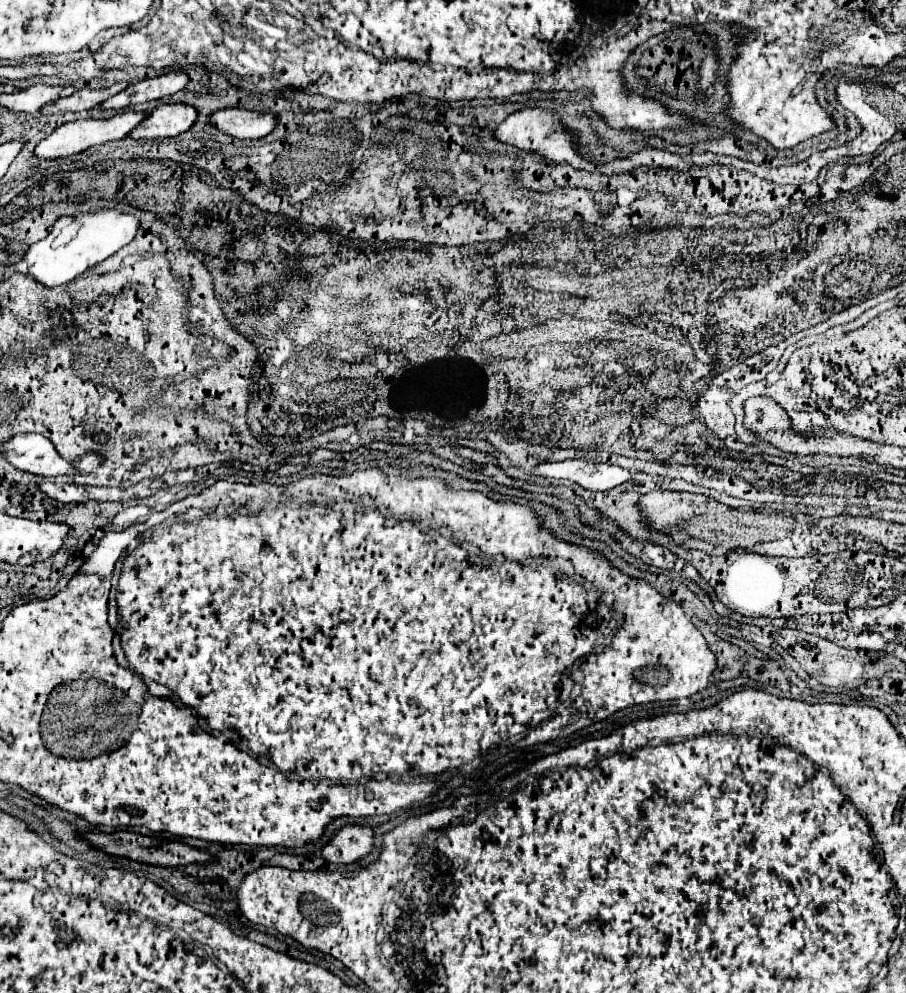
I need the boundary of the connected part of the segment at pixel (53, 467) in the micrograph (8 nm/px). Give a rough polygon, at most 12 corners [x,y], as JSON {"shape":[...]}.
{"shape":[[18,434],[2,456],[18,470],[54,478],[90,474],[100,452],[64,460],[42,434]]}

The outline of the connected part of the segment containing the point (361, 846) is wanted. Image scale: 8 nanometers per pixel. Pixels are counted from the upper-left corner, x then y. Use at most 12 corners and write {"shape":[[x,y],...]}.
{"shape":[[342,828],[322,854],[350,866],[374,850],[374,830]]}

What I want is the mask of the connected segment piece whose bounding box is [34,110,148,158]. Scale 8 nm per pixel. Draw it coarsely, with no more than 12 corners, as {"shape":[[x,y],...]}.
{"shape":[[148,112],[74,120],[36,146],[40,158],[74,156],[126,138]]}

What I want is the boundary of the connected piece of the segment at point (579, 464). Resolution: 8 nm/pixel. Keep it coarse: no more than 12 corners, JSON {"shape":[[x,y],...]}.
{"shape":[[588,460],[548,462],[538,476],[570,480],[586,490],[612,490],[632,474]]}

